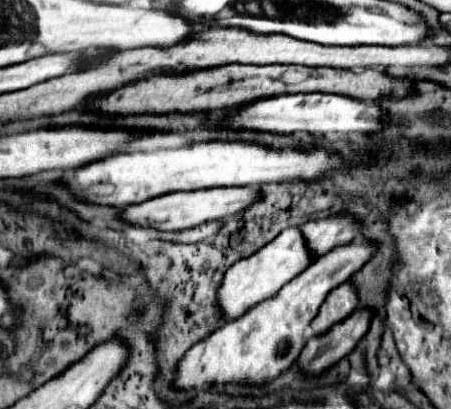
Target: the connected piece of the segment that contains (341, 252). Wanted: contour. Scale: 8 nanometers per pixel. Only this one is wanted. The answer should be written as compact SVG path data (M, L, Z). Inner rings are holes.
M361 241L335 247L333 251L315 259L297 279L289 281L275 299L267 299L257 307L249 309L239 319L233 319L213 331L209 339L193 345L189 355L177 365L179 375L175 385L181 389L201 387L203 383L265 383L275 379L283 369L287 369L301 353L305 341L305 327L317 315L327 293L337 285L345 283L353 273L357 273L377 251L377 243Z

